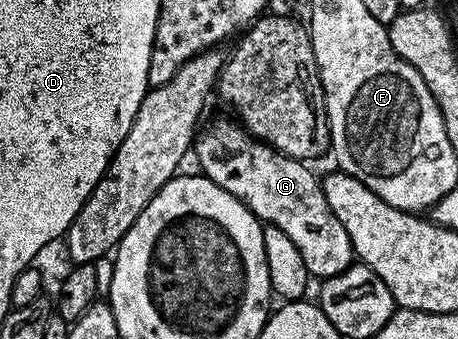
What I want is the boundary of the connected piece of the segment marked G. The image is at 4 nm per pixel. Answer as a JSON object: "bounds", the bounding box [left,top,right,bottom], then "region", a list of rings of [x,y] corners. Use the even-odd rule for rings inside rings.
{"bounds":[194,117,354,279],"region":[[[220,117],[208,130],[201,132],[194,142],[194,157],[200,160],[203,176],[218,187],[230,191],[254,216],[271,228],[282,231],[302,255],[306,271],[317,279],[325,279],[346,271],[354,264],[350,235],[338,223],[338,215],[326,203],[324,186],[308,170],[305,162],[273,149],[256,140],[239,120]]]}

